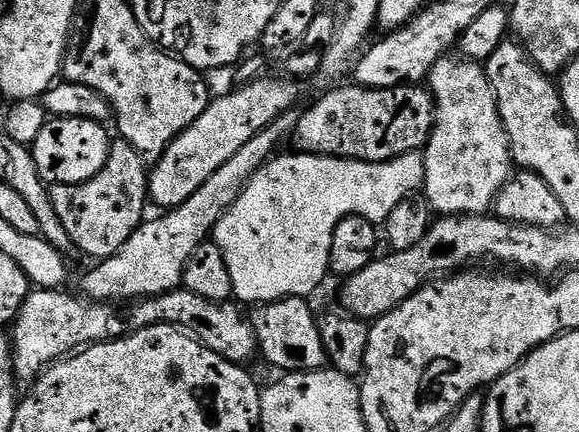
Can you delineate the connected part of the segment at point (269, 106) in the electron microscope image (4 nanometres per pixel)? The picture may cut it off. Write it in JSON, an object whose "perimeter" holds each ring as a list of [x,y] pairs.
{"perimeter":[[[263,75],[257,81],[239,84],[239,89],[223,97],[215,96],[204,115],[200,115],[192,127],[176,135],[160,160],[153,162],[150,197],[159,205],[159,210],[169,211],[183,205],[189,197],[196,195],[196,191],[200,191],[200,187],[204,187],[209,177],[216,175],[216,171],[228,163],[228,159],[232,159],[232,155],[236,155],[236,151],[240,151],[240,147],[244,147],[244,143],[248,143],[248,139],[252,139],[252,135],[264,131],[264,127],[271,125],[281,113],[289,113],[295,108],[294,104],[302,93],[298,86],[301,84],[282,75],[270,76]]]}

